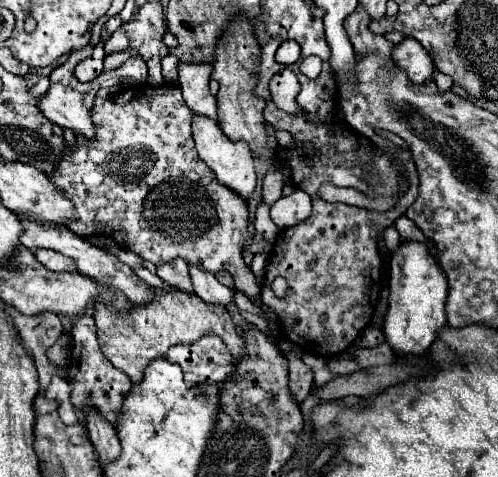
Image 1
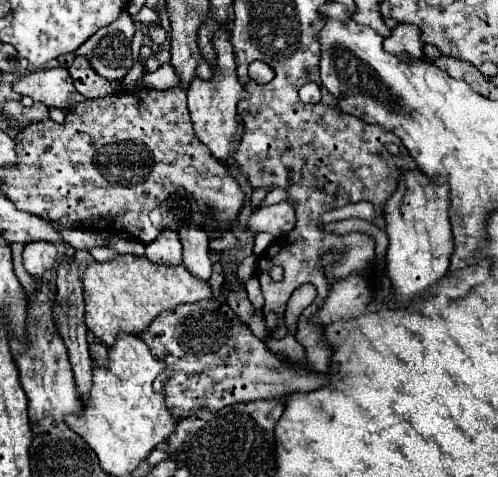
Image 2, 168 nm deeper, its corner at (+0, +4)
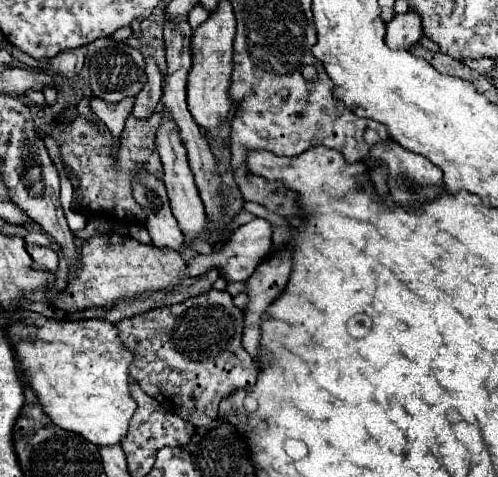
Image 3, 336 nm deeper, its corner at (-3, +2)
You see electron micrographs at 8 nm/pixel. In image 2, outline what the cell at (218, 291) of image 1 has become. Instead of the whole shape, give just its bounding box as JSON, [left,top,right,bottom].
[178,222,212,280]

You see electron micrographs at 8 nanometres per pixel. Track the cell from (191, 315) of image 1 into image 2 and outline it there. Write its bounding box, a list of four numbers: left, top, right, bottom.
[82,254,212,346]

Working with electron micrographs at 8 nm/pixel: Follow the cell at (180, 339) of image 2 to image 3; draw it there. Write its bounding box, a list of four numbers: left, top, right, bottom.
[117,290,259,426]

